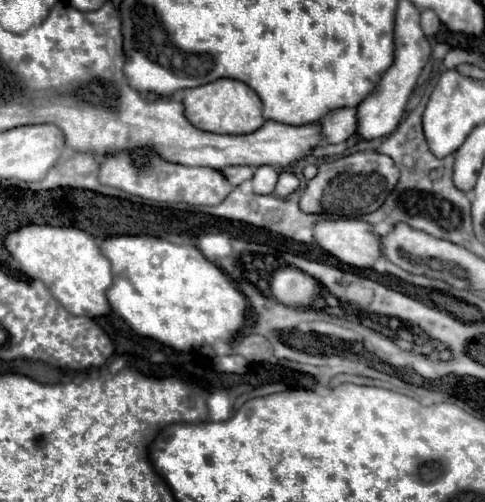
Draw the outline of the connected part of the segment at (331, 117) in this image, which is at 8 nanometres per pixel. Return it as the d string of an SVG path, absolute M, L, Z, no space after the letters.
M338 108L324 116L318 124L322 126L324 132L324 142L326 144L338 144L350 138L356 130L356 118L354 118L356 108Z

